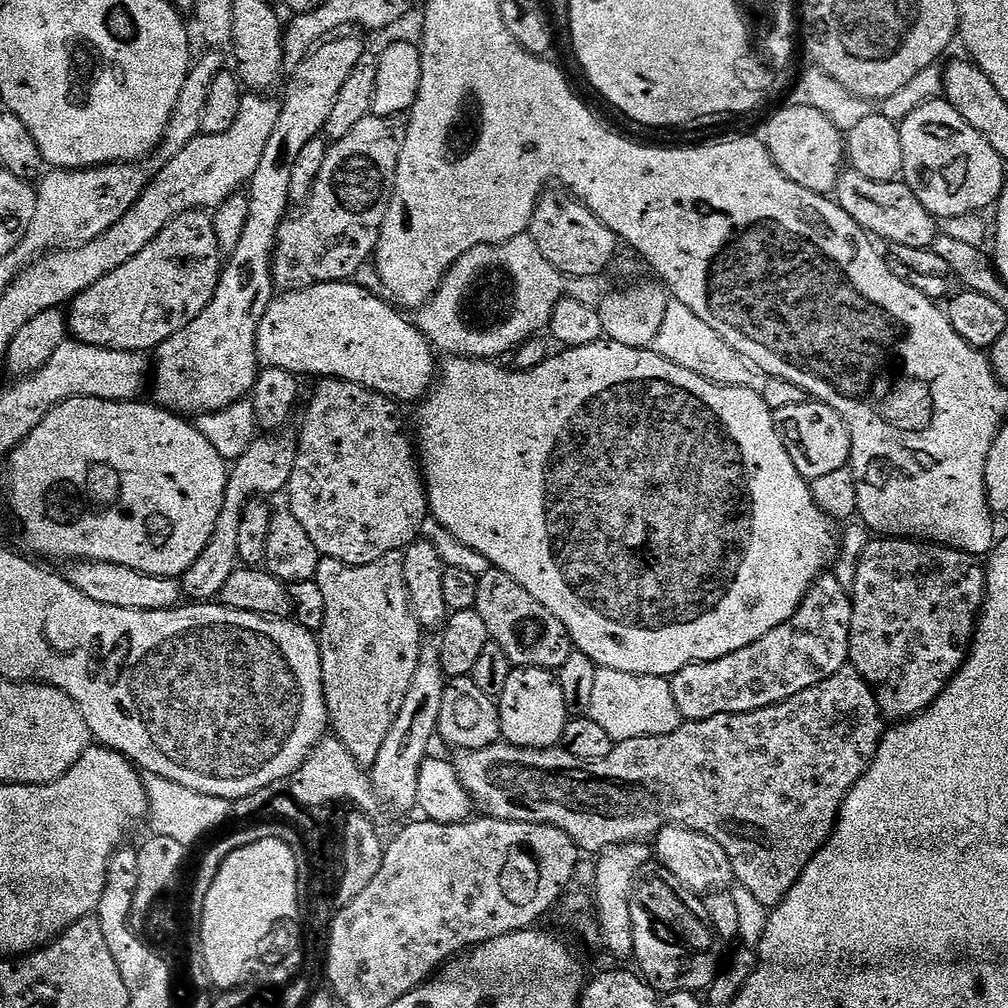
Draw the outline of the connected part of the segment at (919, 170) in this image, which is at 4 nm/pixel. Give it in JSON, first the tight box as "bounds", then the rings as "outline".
{"bounds":[900,98,1006,220],"outline":[[[937,98],[929,104],[924,104],[918,110],[914,110],[900,124],[900,137],[902,138],[902,154],[904,155],[904,171],[902,173],[903,183],[908,189],[926,206],[926,210],[934,217],[944,220],[954,218],[955,215],[966,215],[970,213],[983,213],[984,208],[991,209],[1000,196],[1000,191],[1006,181],[1004,168],[1006,162],[986,142],[954,106],[950,106],[947,100]]]}

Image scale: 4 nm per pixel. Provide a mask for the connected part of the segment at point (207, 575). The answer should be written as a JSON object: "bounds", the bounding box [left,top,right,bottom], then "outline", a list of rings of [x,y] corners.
{"bounds":[182,434,296,602],"outline":[[[264,434],[252,441],[242,458],[231,461],[226,482],[226,494],[222,498],[222,510],[218,510],[218,522],[214,522],[214,534],[202,554],[182,577],[182,592],[192,602],[212,602],[219,597],[222,586],[238,567],[238,526],[242,522],[244,507],[257,498],[272,498],[275,492],[283,493],[290,482],[290,474],[296,465],[296,440],[288,434]]]}

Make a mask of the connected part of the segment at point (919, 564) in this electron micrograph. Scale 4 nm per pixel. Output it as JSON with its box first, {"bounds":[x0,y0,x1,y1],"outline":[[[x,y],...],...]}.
{"bounds":[848,538,986,722],"outline":[[[872,538],[864,547],[860,559],[856,561],[856,577],[850,589],[852,598],[852,617],[850,618],[850,650],[848,659],[851,667],[862,674],[864,681],[870,685],[876,695],[880,711],[892,722],[911,720],[912,717],[934,703],[944,692],[944,688],[952,681],[954,674],[964,665],[968,651],[972,648],[972,636],[976,633],[976,621],[980,614],[980,607],[984,604],[984,591],[986,590],[986,568],[981,557],[971,556],[962,550],[945,548],[942,544],[921,542],[911,538]]]}

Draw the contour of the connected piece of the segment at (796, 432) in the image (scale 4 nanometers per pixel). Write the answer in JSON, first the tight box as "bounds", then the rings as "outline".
{"bounds":[772,402,852,482],"outline":[[[805,402],[798,406],[785,406],[772,414],[776,429],[790,454],[790,462],[811,482],[830,474],[834,470],[849,467],[852,459],[852,439],[848,423],[840,417],[838,410],[819,402]]]}

